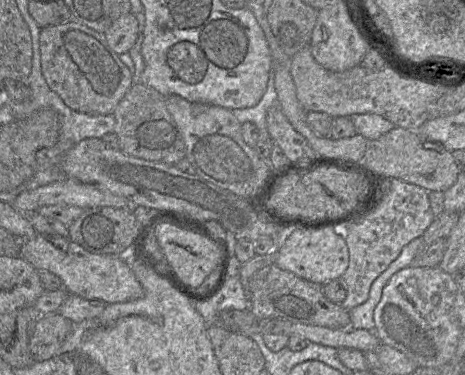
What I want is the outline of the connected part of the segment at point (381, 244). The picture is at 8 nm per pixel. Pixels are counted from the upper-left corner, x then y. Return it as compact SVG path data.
M377 178L374 185L374 198L370 207L350 226L343 227L344 238L349 250L349 264L342 275L347 285L347 295L340 304L345 310L364 303L369 297L373 281L384 272L399 256L404 246L421 237L433 222L435 216L431 210L428 191L396 178Z

